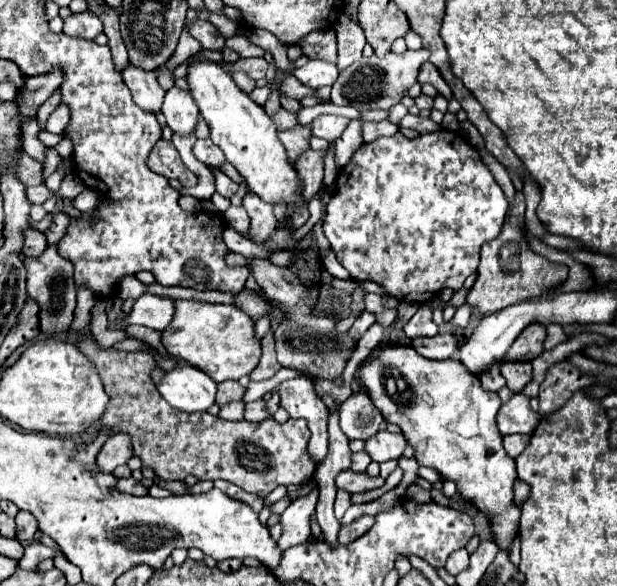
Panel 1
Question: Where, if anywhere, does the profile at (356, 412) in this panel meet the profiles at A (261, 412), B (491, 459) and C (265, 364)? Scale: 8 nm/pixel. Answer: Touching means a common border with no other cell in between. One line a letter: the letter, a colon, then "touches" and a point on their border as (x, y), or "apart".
A: apart
B: touches (376, 406)
C: apart

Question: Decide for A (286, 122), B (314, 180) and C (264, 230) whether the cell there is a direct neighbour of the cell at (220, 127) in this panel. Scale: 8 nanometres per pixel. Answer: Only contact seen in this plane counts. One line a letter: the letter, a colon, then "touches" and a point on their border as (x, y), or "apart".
A: touches (274, 124)
B: touches (300, 184)
C: touches (260, 197)

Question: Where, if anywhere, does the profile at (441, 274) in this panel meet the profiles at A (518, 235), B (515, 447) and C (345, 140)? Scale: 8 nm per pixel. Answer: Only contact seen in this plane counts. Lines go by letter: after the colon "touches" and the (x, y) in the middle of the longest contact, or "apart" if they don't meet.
A: touches (492, 239)
B: apart
C: touches (352, 156)

